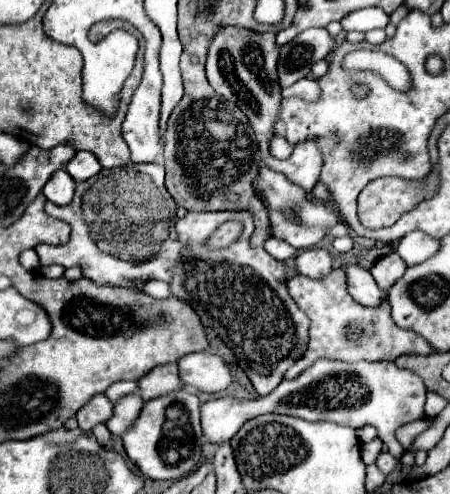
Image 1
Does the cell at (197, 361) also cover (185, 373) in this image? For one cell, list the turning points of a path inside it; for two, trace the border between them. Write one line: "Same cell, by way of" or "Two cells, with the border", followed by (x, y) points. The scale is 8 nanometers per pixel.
Same cell, by way of (188, 365)

